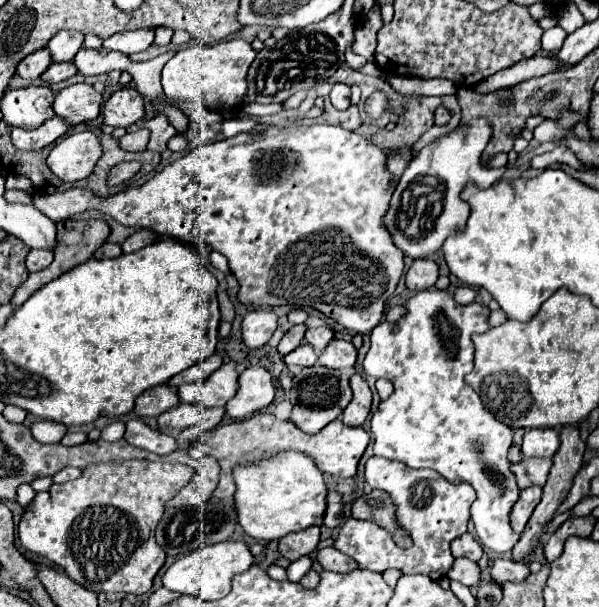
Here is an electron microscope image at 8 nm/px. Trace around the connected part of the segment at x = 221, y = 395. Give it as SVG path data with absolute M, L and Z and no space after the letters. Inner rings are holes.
M223 364L209 378L179 386L181 402L203 404L203 406L225 406L237 392L237 378L233 364Z

